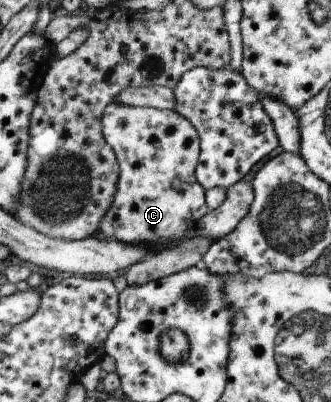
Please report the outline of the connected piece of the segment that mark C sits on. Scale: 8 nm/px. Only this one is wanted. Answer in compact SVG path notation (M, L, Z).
M116 101L106 108L102 122L105 139L117 151L121 173L113 205L94 236L127 245L157 245L162 250L177 247L188 239L189 231L197 228L201 218L212 211L207 200L207 190L197 177L197 166L201 161L201 136L197 127L174 109L133 107Z

